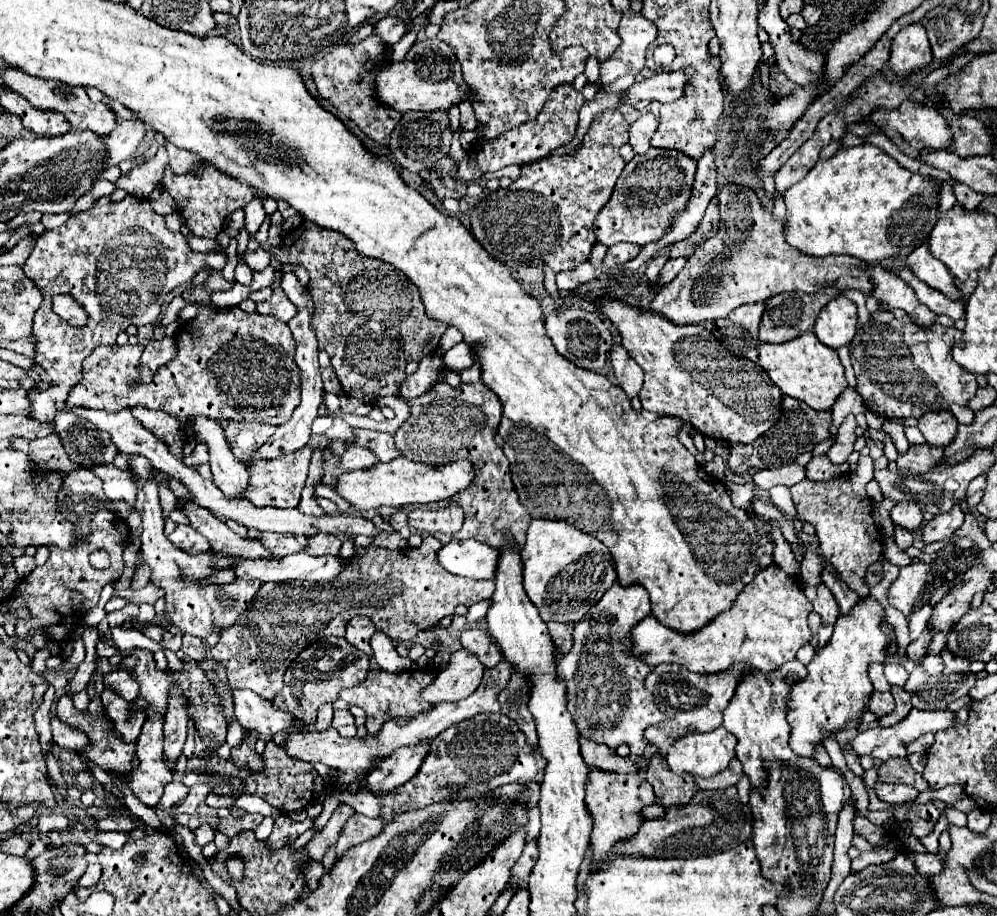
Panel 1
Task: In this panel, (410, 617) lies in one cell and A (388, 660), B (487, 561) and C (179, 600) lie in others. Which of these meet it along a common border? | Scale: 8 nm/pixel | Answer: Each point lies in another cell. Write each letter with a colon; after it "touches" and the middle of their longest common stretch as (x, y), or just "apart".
A: touches (387, 636)
B: touches (454, 573)
C: touches (244, 609)

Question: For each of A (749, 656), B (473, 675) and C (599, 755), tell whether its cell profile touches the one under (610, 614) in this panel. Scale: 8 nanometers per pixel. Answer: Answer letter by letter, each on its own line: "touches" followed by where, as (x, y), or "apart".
A: touches (632, 642)
B: apart
C: touches (596, 741)

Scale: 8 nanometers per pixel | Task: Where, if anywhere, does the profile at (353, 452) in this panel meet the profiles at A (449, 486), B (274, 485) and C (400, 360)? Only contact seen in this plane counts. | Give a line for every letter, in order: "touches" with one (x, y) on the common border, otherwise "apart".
A: touches (362, 468)
B: apart
C: apart

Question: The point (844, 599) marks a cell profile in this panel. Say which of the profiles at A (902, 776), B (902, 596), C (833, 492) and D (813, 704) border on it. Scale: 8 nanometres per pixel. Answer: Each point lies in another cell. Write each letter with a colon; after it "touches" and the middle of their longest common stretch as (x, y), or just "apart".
A: apart
B: apart
C: touches (844, 582)
D: touches (852, 607)

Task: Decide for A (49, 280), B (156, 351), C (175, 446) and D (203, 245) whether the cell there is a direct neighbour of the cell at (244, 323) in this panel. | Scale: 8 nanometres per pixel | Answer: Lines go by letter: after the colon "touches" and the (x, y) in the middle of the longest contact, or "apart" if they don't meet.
A: touches (83, 370)
B: touches (158, 369)
C: touches (160, 410)
D: apart

